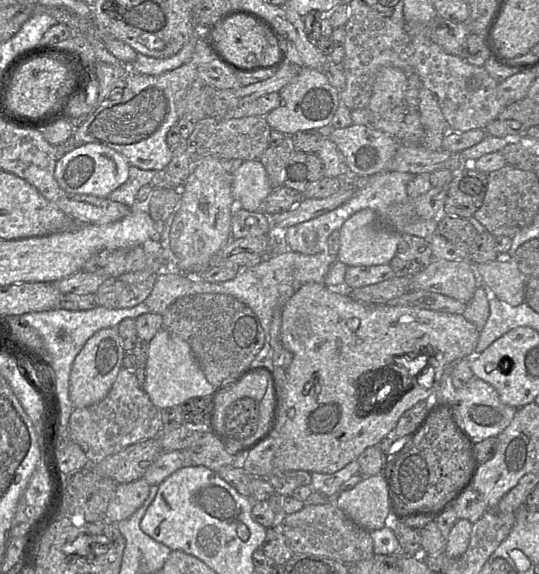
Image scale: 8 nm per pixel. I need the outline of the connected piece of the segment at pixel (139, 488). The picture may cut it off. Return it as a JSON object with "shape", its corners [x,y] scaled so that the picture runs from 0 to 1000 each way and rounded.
{"shape":[[[267,834],[221,841],[197,890],[197,904],[217,911],[239,902],[271,871],[278,845]]]}

